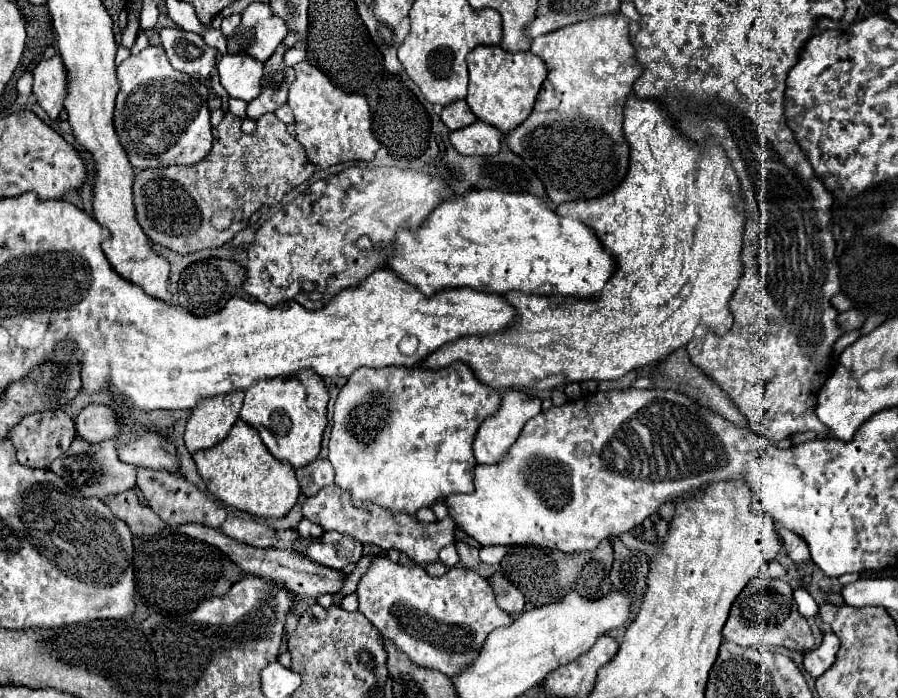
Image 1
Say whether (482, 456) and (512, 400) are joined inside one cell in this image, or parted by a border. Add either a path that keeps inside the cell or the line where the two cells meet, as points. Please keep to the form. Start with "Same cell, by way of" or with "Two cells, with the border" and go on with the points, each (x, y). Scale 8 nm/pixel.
Same cell, by way of (490, 458), (511, 427)

